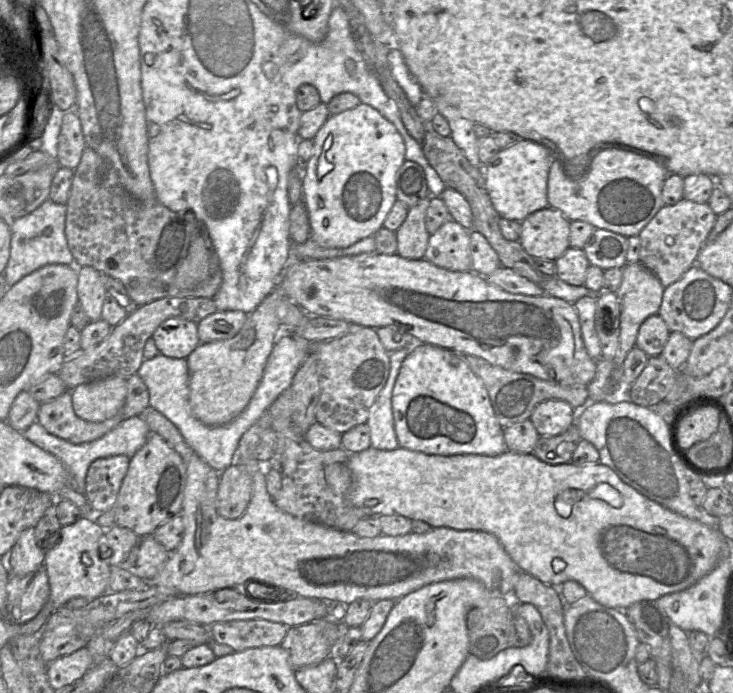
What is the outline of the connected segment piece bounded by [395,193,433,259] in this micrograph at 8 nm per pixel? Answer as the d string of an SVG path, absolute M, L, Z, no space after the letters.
M433 195L408 209L402 225L395 232L397 237L397 254L407 259L423 259L430 234L426 230L425 216L429 201Z

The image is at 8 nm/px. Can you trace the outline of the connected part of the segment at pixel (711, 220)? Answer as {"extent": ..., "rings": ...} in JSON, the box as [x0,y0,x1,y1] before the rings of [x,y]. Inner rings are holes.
{"extent":[638,198,717,287],"rings":[[[682,198],[674,205],[663,205],[638,234],[639,263],[652,272],[663,287],[676,282],[692,265],[716,222],[717,215],[708,203],[696,203]]]}

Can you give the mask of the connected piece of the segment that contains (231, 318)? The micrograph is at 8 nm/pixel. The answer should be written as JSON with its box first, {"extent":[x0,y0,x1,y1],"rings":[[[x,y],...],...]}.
{"extent":[198,311,248,342],"rings":[[[216,311],[198,324],[201,342],[226,340],[234,337],[243,327],[248,314],[242,311]]]}

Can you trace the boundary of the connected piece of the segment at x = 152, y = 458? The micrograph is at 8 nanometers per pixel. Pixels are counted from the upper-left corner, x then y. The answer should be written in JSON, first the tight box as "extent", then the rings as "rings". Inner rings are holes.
{"extent":[114,431,186,537],"rings":[[[150,431],[145,444],[129,459],[114,505],[115,525],[128,528],[139,537],[152,535],[159,525],[181,514],[185,484],[186,468],[180,455],[159,434]]]}

